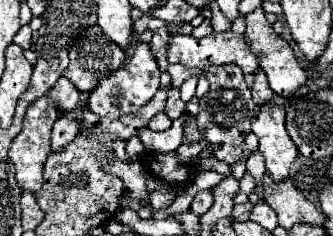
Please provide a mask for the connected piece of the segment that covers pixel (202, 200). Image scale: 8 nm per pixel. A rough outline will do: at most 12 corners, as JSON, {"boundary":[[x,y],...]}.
{"boundary":[[198,192],[190,210],[202,216],[212,206],[212,194]]}

